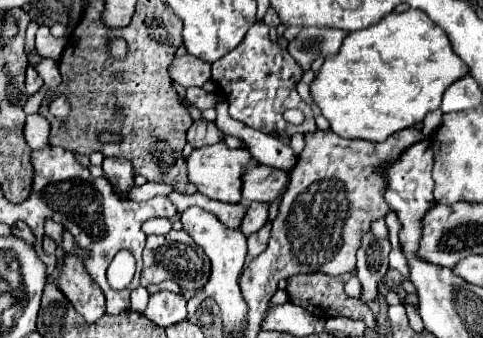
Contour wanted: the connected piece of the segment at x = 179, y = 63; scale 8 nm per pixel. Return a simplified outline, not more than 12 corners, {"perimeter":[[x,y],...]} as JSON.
{"perimeter":[[176,57],[168,71],[182,87],[210,81],[210,63]]}

